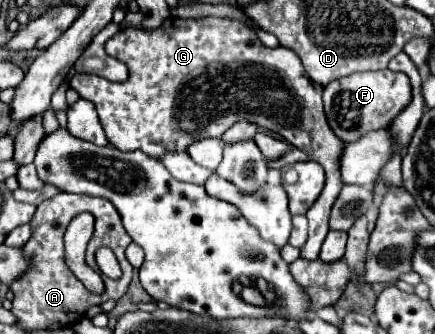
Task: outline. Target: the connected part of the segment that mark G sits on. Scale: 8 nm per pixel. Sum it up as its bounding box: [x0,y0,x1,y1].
[70,17,344,259]

